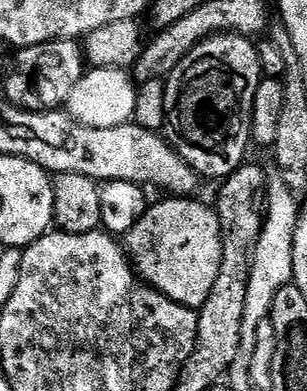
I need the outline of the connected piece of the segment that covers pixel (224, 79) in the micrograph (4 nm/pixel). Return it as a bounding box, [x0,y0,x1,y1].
[164,34,264,182]

